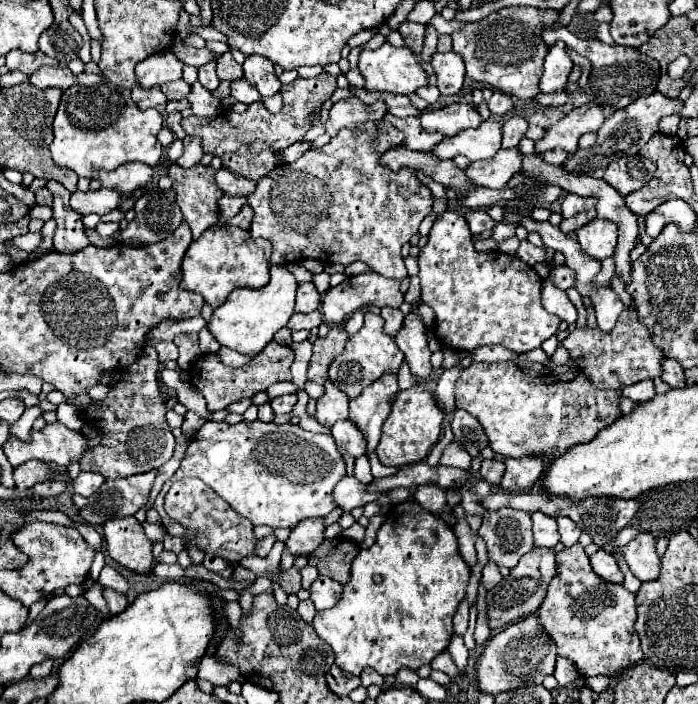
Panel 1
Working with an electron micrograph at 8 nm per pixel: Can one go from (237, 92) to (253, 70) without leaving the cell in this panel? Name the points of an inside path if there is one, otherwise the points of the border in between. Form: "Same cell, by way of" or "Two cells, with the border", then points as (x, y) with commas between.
Two cells, with the border (243, 77), (250, 84), (252, 84), (252, 86), (255, 86), (258, 89), (258, 92), (261, 94), (261, 97)

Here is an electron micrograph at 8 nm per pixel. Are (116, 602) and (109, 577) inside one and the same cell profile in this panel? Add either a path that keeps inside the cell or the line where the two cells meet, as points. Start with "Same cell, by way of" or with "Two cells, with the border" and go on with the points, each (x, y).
Two cells, with the border (104, 588), (115, 590), (115, 592), (119, 592), (119, 594), (128, 595)

